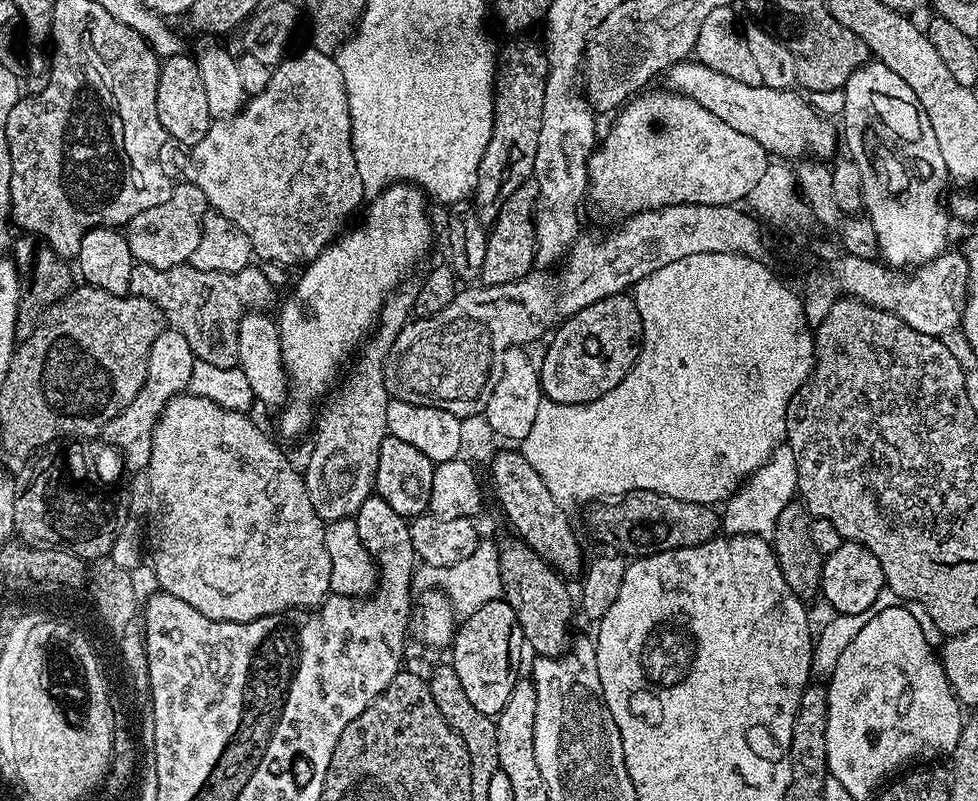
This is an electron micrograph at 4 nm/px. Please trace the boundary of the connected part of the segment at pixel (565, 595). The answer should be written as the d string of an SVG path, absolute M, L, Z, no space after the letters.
M516 538L500 548L500 577L504 583L503 599L518 614L525 645L531 651L533 648L536 656L560 656L567 652L573 635L574 592L564 585L565 577Z

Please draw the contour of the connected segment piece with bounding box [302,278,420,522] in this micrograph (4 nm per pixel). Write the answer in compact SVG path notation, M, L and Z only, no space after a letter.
M408 278L385 300L374 331L355 357L356 365L354 360L347 369L348 377L346 372L339 381L340 393L337 396L329 395L324 413L321 416L319 413L314 426L317 428L316 445L308 456L308 465L303 465L302 475L306 494L310 494L310 506L314 506L314 514L318 514L320 520L331 522L355 517L362 502L374 494L378 450L382 450L382 438L390 435L386 422L386 410L390 403L384 385L386 361L398 334L413 315L412 307L418 298L419 289L419 283Z

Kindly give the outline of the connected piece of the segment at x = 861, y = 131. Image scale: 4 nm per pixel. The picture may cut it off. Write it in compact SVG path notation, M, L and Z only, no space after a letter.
M869 62L850 74L842 89L843 96L842 144L848 147L847 155L858 170L862 212L877 235L879 259L896 270L930 263L949 247L950 216L940 195L950 177L946 162L942 162L942 150L938 150L938 138L934 138L934 130L930 130L930 122L920 109L918 98L914 98L914 90L910 90L910 86L906 86L906 82L902 82L902 78L886 65Z

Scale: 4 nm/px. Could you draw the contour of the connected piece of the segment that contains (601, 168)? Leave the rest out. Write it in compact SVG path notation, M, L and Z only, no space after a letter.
M675 90L668 92L645 91L628 101L619 109L616 121L612 124L612 129L608 133L603 133L602 139L595 146L595 151L588 160L588 189L587 199L592 199L592 204L604 216L613 216L613 221L620 222L625 218L635 214L635 212L648 212L651 208L665 208L671 204L705 204L706 206L722 206L726 202L738 203L747 201L750 190L760 181L770 163L770 154L754 138L746 138L746 134L738 134L734 126L726 126L722 118L714 118L710 110L706 110L698 102L694 102L688 96Z

